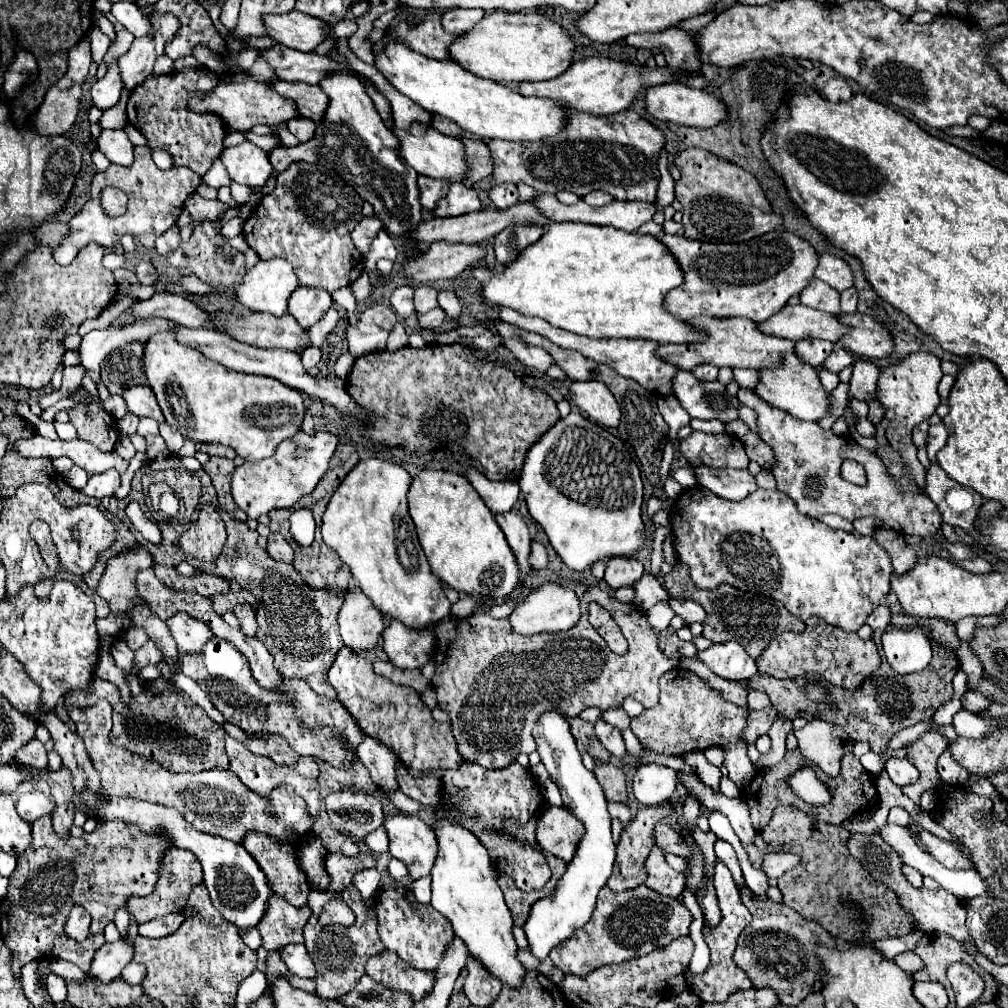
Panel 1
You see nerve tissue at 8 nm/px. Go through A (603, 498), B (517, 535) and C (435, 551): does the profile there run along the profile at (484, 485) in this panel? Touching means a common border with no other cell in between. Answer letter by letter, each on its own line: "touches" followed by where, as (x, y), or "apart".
A: touches (519, 489)
B: touches (504, 512)
C: touches (477, 493)

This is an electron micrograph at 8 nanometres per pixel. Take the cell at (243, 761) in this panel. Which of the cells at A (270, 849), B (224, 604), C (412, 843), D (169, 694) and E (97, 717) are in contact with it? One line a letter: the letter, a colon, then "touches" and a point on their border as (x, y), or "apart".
A: apart
B: apart
C: apart
D: touches (226, 752)
E: touches (272, 789)

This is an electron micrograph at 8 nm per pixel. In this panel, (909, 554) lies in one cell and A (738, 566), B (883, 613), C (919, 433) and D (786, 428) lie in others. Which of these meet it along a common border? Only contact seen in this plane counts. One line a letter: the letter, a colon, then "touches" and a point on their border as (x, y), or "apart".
A: touches (885, 552)
B: apart
C: apart
D: touches (896, 530)

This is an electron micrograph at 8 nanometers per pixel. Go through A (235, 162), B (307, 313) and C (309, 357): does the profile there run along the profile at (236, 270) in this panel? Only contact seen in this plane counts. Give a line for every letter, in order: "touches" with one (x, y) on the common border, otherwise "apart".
A: apart
B: apart
C: apart

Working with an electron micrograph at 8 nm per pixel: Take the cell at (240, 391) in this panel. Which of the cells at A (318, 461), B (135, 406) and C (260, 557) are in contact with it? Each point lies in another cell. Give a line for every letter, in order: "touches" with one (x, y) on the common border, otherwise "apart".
A: touches (273, 451)
B: touches (157, 401)
C: apart

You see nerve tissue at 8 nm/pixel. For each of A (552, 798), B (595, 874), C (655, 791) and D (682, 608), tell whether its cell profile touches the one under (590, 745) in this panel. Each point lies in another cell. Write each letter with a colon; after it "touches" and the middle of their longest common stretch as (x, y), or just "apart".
A: apart
B: touches (573, 738)
C: apart
D: apart

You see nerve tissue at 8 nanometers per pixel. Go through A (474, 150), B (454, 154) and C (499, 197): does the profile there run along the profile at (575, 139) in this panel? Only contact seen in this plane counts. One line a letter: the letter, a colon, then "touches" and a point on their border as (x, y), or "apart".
A: touches (491, 156)
B: apart
C: touches (505, 183)

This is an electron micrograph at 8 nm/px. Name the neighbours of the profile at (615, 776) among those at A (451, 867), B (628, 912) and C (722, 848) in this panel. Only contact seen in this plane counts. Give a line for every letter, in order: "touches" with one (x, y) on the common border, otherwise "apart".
A: apart
B: apart
C: apart

